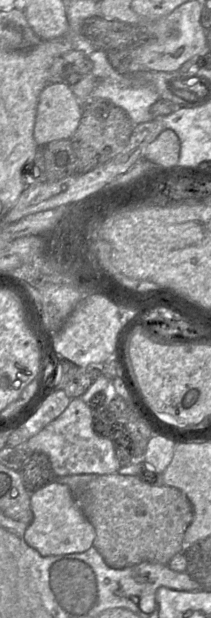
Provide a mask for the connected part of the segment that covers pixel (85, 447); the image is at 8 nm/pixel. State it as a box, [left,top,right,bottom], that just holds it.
[25,398,121,478]

